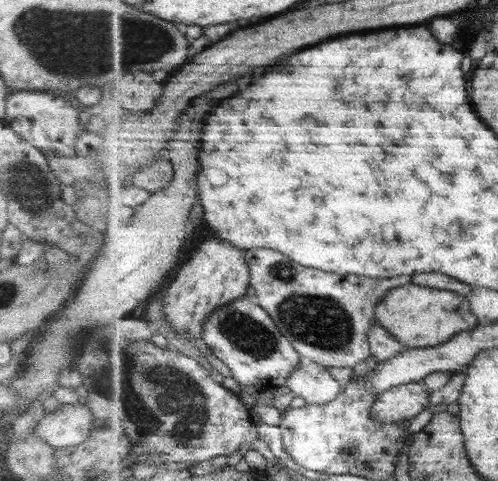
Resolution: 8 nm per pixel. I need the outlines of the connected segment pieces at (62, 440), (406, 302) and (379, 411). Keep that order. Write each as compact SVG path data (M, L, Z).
M80 401L76 404L59 405L53 412L44 414L43 417L37 421L33 431L37 438L40 438L42 442L49 445L53 450L56 450L77 446L77 444L87 438L89 431L95 424L96 421L92 418L89 409Z
M413 282L390 290L376 306L377 321L409 349L430 348L481 326L466 296Z
M424 382L410 383L379 394L371 407L378 422L397 422L419 416L431 402L431 392Z

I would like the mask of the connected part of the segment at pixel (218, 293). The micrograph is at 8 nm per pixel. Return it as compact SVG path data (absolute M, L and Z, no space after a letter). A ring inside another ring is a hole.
M220 236L205 237L200 245L195 249L191 258L178 267L177 271L170 279L167 286L162 292L164 295L164 311L167 315L169 325L177 333L187 339L203 339L203 328L205 321L209 319L209 315L215 312L220 306L229 304L234 300L246 296L250 290L251 268L247 261L248 250L244 248L237 248L235 244L231 244L228 240Z

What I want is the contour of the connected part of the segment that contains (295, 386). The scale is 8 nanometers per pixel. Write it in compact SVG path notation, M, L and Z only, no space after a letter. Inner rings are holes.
M303 358L301 365L297 367L295 372L292 372L285 386L287 386L295 396L302 397L308 404L333 403L333 400L337 400L339 393L343 391L343 384L337 382L325 368L327 367L313 363L310 359Z

